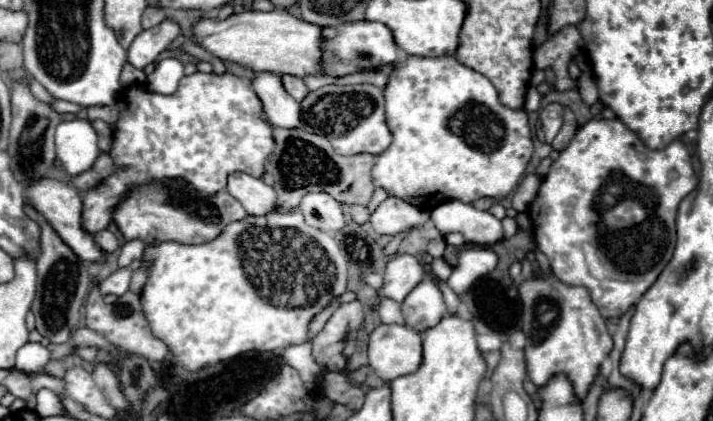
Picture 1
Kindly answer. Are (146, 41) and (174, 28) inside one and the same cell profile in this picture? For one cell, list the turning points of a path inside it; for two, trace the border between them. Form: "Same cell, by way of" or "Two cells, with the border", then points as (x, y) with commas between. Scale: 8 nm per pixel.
Same cell, by way of (160, 44)

